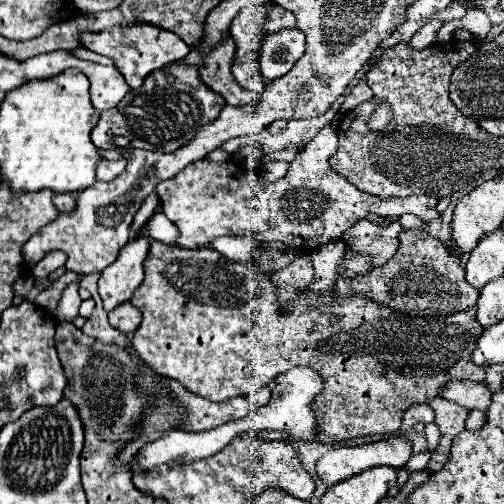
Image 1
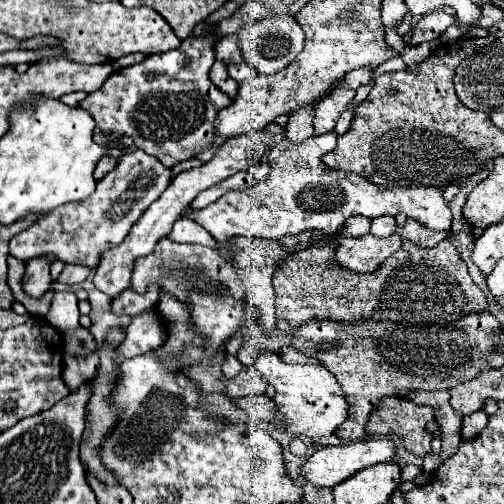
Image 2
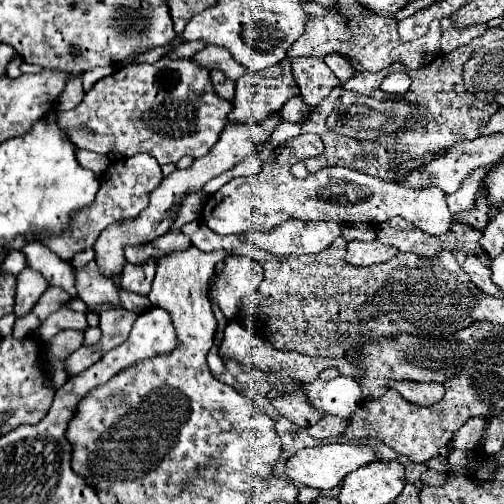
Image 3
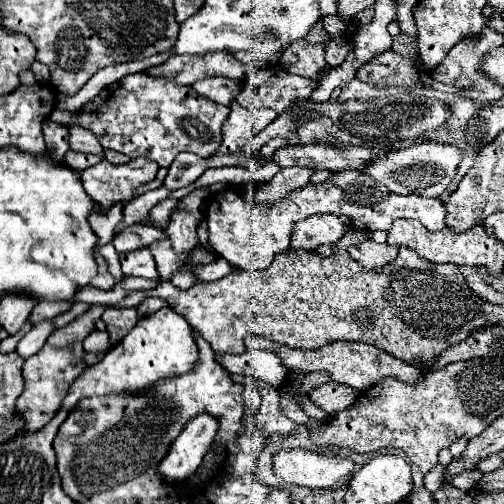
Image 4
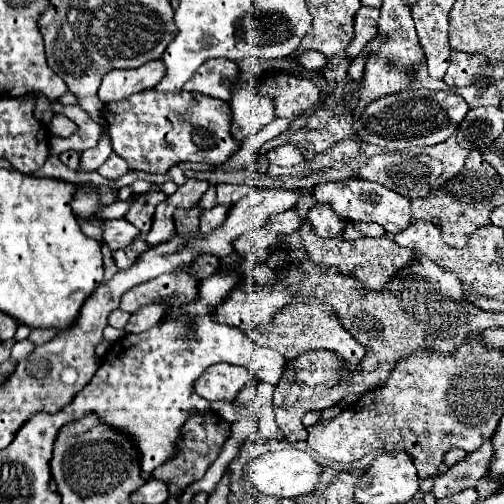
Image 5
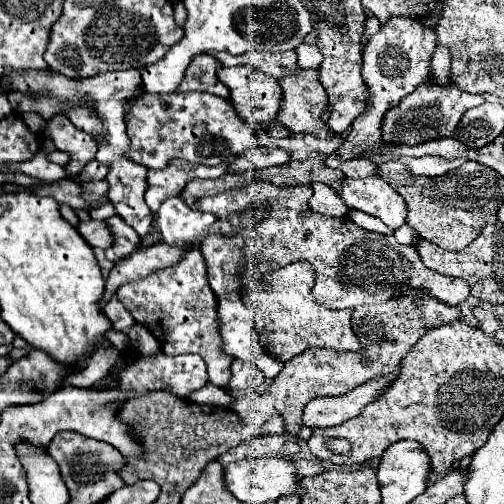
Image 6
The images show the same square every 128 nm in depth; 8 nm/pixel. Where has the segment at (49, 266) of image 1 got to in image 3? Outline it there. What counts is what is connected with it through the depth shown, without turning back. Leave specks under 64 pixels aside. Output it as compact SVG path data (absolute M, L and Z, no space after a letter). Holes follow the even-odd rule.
M24 268L18 274L18 290L16 290L16 308L14 312L18 316L28 314L34 304L40 300L40 296L48 290L48 282L44 280L44 276L40 276L40 272L32 272L32 268Z

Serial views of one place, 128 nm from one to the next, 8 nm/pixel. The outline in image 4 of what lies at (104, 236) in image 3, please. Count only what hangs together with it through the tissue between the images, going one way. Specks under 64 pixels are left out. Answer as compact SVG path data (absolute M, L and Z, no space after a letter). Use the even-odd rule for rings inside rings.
M236 100L230 104L230 116L222 126L222 144L216 154L238 154L256 134L260 134L274 118L272 110L248 110ZM162 186L162 188L144 192L144 194L140 194L138 198L130 200L130 202L124 206L124 210L122 210L124 220L122 220L120 226L116 226L114 236L120 234L124 228L128 228L128 226L132 226L132 224L148 224L148 222L150 222L150 210L152 210L152 206L160 204L160 202L166 200L168 196L170 196L170 190Z

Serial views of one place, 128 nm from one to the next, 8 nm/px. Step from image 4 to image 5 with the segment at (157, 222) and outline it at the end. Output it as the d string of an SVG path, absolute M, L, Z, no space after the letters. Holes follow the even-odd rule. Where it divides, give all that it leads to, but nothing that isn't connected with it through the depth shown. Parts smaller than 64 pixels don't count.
M152 192L152 194L140 196L136 202L132 202L132 208L130 208L126 220L130 224L136 224L136 228L140 228L142 236L146 236L148 228L152 226L152 212L156 210L156 204L160 204L164 198L166 198L164 192Z

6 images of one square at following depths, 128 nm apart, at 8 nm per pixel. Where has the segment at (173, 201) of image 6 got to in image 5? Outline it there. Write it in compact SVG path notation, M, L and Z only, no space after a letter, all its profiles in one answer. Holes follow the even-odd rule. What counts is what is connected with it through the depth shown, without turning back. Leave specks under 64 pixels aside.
M216 206L216 208L208 210L208 212L204 212L200 216L200 230L204 234L214 232L224 222L224 216L228 216L228 206Z

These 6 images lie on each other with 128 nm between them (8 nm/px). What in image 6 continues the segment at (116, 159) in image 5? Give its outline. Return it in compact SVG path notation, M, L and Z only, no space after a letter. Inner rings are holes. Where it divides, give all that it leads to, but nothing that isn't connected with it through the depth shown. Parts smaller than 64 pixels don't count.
M92 160L92 162L88 162L88 166L86 166L84 172L82 172L82 180L84 180L84 182L104 180L106 174L108 174L108 166L106 166L106 164L100 164L98 160Z

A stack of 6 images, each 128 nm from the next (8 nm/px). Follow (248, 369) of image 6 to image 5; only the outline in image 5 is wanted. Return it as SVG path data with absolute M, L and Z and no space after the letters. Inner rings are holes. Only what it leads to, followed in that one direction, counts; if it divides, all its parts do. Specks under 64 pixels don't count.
M212 364L204 370L204 374L196 380L196 384L192 384L192 388L198 396L206 398L208 402L216 400L232 402L250 380L252 376L248 376L248 370L234 372L234 366Z

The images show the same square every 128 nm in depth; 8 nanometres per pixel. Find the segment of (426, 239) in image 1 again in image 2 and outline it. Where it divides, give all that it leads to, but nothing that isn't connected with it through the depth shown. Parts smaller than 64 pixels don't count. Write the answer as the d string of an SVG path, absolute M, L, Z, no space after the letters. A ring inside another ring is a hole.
M335 238L296 250L274 272L272 286L276 290L276 328L296 330L318 318L354 322L364 316L428 324L446 316L462 318L470 312L488 310L484 292L470 278L466 262L460 258L450 240L442 240L432 248L420 248L414 242L404 242L400 250L384 260L374 274L356 274L334 262L334 250L338 248Z

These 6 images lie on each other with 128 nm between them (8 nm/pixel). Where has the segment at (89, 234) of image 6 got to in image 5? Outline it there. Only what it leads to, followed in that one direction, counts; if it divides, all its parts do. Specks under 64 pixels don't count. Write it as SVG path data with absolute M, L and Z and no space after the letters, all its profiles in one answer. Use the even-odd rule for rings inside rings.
M106 220L102 228L104 228L104 238L110 250L126 248L140 234L140 230L132 226L128 220Z

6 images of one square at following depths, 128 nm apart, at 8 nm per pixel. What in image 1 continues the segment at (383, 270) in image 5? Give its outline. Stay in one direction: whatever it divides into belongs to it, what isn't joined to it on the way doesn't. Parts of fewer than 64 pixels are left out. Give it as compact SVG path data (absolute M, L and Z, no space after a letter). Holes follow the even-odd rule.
M364 218L364 220L356 222L350 230L346 230L342 240L348 246L352 244L352 248L356 248L356 252L370 254L372 264L384 266L396 252L400 230L402 230L402 226L398 222L392 222L390 226L380 228L378 224L372 224Z

